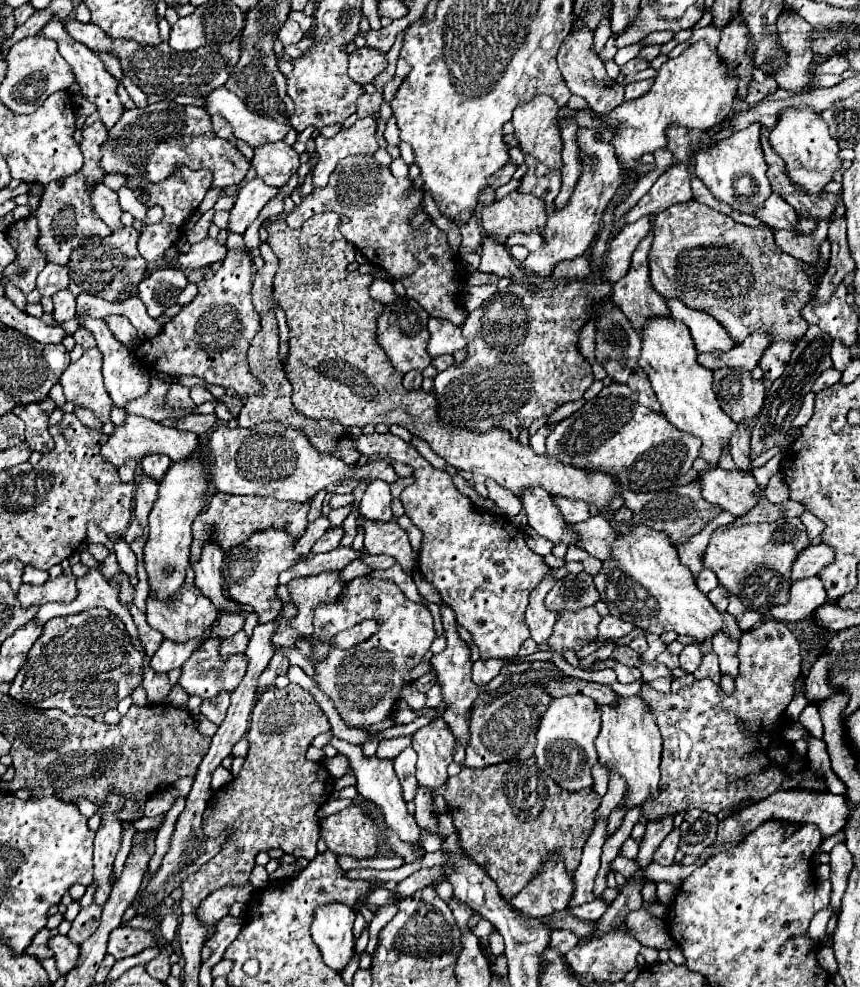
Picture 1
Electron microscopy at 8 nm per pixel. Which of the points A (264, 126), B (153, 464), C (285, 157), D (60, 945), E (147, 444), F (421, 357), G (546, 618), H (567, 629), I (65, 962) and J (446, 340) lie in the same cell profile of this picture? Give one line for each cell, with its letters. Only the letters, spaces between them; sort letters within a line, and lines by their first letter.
A
B
C
D I
E
F
G
H
J

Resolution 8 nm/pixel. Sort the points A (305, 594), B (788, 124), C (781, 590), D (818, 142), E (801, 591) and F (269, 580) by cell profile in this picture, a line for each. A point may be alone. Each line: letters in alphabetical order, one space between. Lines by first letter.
A
B D
C
E
F

